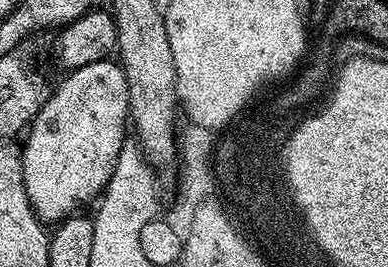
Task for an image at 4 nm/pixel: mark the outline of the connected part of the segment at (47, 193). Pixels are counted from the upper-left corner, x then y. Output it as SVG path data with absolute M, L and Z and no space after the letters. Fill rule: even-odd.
M104 60L101 62L94 62L93 64L85 64L81 68L70 71L66 75L60 86L56 85L51 91L51 95L47 98L47 102L41 108L41 112L37 112L37 116L29 129L26 131L25 139L27 143L22 143L21 153L23 155L23 187L29 196L29 204L35 209L37 217L47 224L58 224L64 219L67 219L76 212L82 211L83 205L86 202L94 203L96 199L103 193L103 189L109 184L109 180L113 176L113 168L117 164L117 156L121 152L121 148L125 144L123 138L129 134L129 96L127 95L127 81L125 80L125 72L123 67L115 60Z

